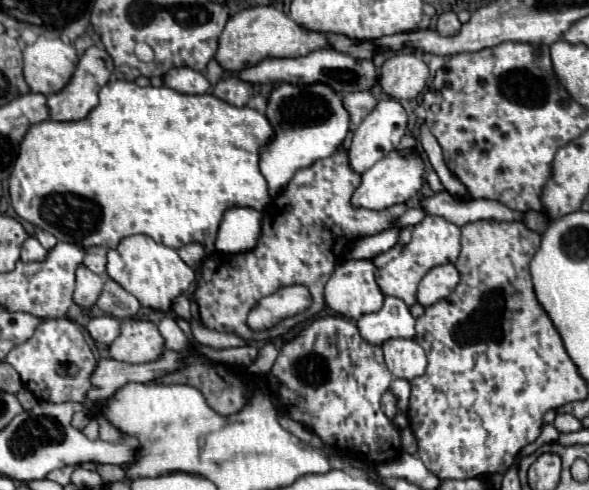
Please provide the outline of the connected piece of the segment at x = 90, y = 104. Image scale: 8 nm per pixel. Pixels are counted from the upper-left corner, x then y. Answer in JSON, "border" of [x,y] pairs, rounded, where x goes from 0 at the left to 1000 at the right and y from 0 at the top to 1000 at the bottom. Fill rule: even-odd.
{"border":[[[166,92],[153,96],[136,116],[119,169],[102,190],[78,198],[78,218],[85,227],[88,247],[136,247],[136,243],[143,243],[166,214],[166,186],[170,186],[170,178],[177,178],[183,169],[190,145],[194,145],[194,129],[190,129],[187,112]]]}

